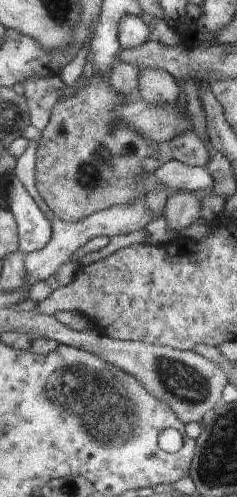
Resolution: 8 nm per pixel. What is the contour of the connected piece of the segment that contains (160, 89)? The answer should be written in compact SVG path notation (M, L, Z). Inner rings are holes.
M140 69L137 79L139 94L148 104L176 104L181 88L167 72L158 69Z

